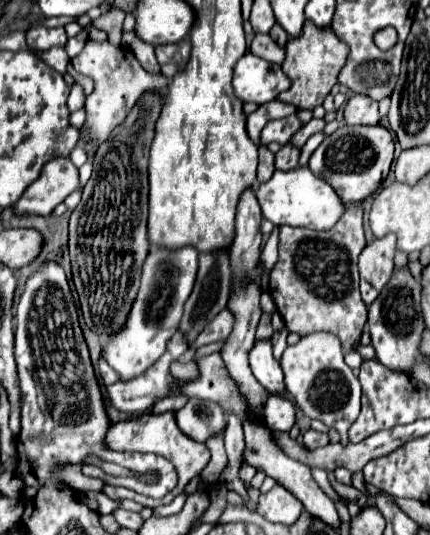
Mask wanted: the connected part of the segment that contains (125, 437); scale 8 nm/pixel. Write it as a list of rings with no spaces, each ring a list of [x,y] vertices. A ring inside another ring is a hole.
[[[145,413],[139,419],[131,419],[131,421],[121,421],[109,427],[107,435],[105,435],[105,447],[111,451],[135,451],[135,453],[155,453],[155,455],[163,455],[165,459],[169,459],[175,465],[175,471],[179,475],[177,487],[170,491],[163,498],[163,502],[167,504],[183,493],[185,485],[201,475],[201,471],[205,469],[205,465],[209,463],[209,449],[203,443],[195,443],[191,437],[183,435],[183,431],[175,425],[175,417],[173,413],[161,413],[161,415],[153,415],[153,413]]]

